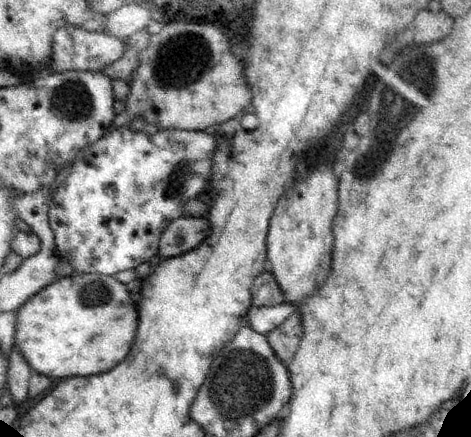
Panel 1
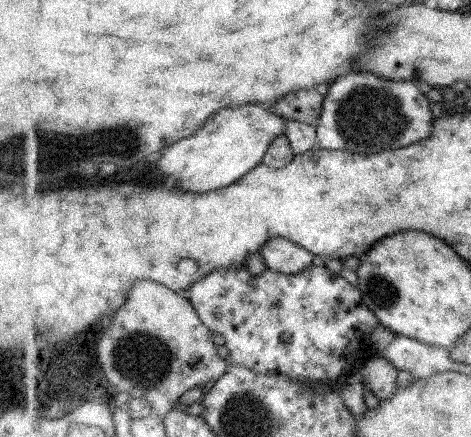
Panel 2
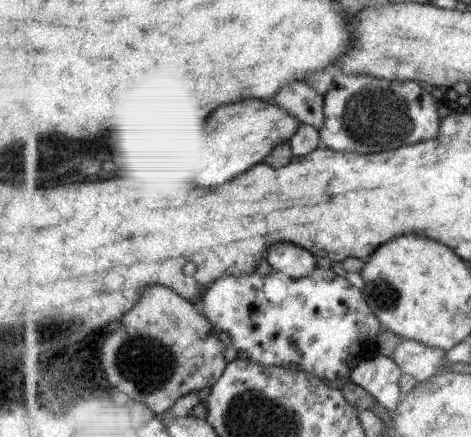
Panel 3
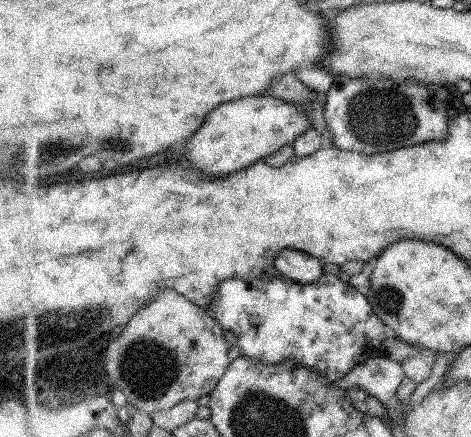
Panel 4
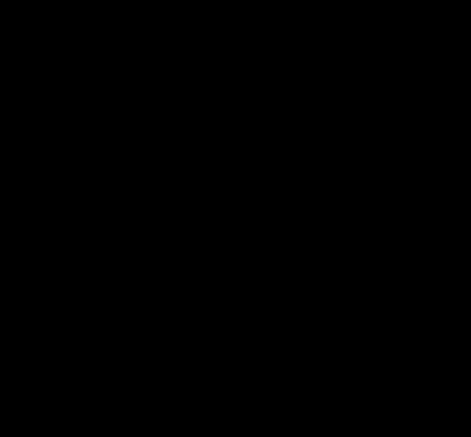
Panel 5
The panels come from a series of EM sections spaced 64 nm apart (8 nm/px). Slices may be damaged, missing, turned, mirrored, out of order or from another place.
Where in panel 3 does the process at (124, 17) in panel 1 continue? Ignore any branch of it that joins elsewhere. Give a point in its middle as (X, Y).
(155, 436)

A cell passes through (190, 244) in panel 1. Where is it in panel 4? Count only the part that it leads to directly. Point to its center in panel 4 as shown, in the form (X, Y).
(299, 266)

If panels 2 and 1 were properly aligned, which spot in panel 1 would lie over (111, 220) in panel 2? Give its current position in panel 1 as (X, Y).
(307, 117)

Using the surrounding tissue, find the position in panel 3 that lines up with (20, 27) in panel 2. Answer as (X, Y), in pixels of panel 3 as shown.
(20, 27)

